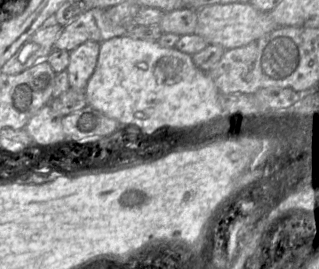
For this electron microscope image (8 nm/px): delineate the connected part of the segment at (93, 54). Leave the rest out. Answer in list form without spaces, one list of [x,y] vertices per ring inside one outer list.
[[[86,41],[70,51],[70,61],[66,69],[71,89],[84,90],[92,76],[100,51],[100,43]]]

